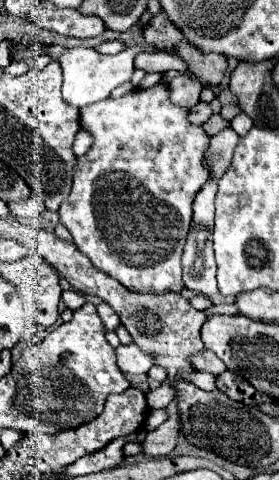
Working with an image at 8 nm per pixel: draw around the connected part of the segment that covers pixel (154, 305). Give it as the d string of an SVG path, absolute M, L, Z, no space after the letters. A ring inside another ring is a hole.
M31 230L29 236L25 236L25 244L33 248L37 254L41 254L75 290L99 296L103 302L107 302L119 314L121 324L125 324L133 342L145 352L151 352L155 356L155 364L163 366L169 372L169 376L175 376L179 370L193 370L187 358L189 354L203 350L199 332L207 320L207 314L195 310L187 298L175 292L165 294L131 292L125 286L121 286L115 278L97 270L91 264L91 260L79 252L75 242L61 240L55 236L55 232Z

